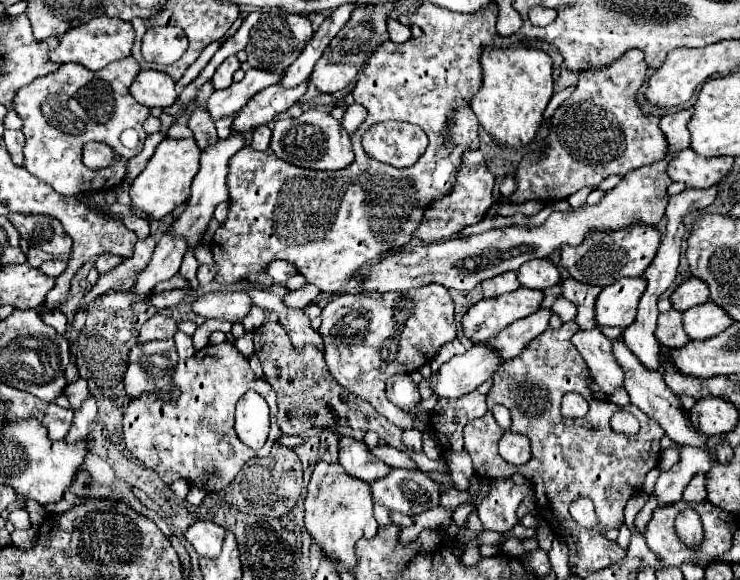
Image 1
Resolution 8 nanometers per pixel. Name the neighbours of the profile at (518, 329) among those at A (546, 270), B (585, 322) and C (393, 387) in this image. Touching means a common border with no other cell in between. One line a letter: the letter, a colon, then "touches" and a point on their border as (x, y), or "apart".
A: apart
B: apart
C: apart

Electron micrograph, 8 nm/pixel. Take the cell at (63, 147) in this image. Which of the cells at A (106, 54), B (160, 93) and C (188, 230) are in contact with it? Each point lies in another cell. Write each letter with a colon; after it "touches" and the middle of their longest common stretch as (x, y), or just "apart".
A: touches (92, 69)
B: touches (133, 96)
C: apart

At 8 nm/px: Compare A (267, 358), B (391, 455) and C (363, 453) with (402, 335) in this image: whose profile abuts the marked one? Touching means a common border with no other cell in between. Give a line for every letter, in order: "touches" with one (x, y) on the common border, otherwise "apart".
A: touches (358, 395)
B: apart
C: apart

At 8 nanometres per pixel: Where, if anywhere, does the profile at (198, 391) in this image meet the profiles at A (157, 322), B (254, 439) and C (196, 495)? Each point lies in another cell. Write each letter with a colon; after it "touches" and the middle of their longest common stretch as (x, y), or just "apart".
A: apart
B: touches (235, 430)
C: touches (204, 484)

